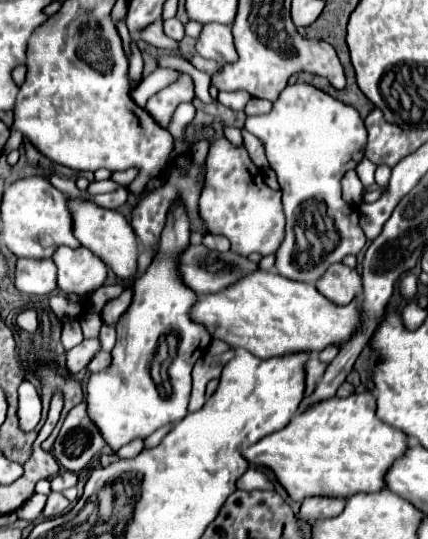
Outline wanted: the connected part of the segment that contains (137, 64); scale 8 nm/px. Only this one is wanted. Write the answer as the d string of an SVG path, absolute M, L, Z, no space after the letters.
M135 39L131 43L131 51L133 51L133 55L129 59L129 81L135 83L135 79L141 79L141 75L143 75L143 59L141 59L141 53L135 45Z

